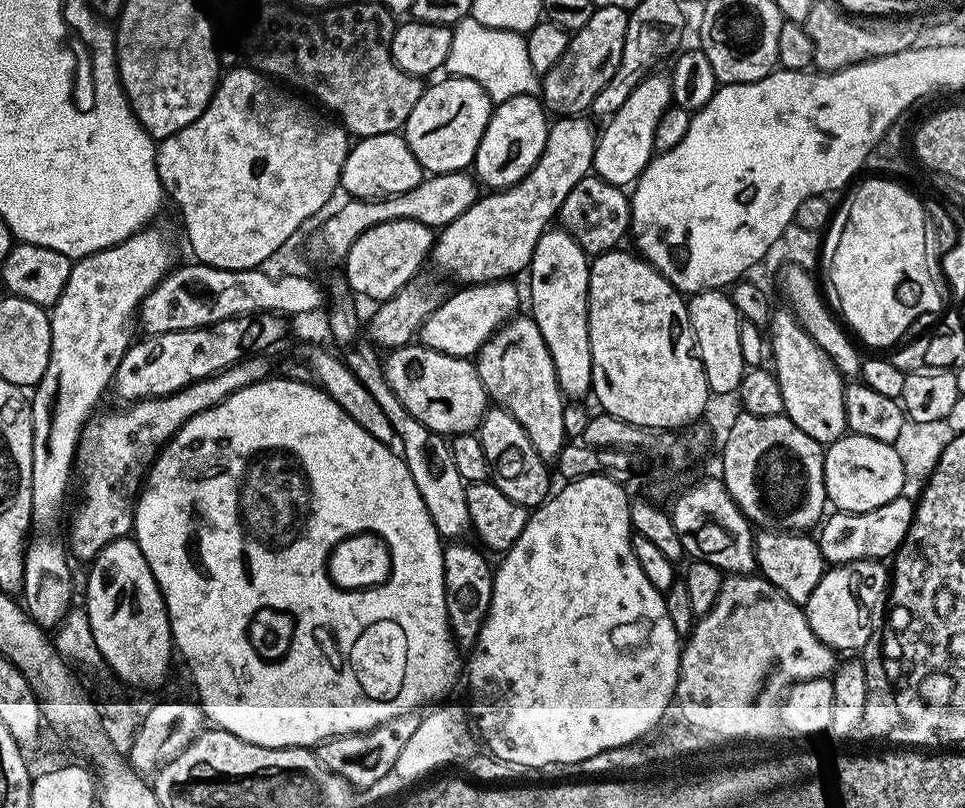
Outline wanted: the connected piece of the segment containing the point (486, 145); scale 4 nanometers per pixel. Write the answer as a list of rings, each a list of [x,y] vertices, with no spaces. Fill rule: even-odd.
[[[539,95],[512,97],[497,103],[482,134],[482,142],[478,142],[474,161],[477,181],[483,187],[485,184],[485,189],[499,190],[514,186],[519,180],[526,178],[546,146],[549,123],[549,113]]]

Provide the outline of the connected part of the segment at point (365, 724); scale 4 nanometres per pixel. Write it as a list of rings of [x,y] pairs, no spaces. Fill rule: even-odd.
[[[283,378],[259,380],[230,394],[218,402],[218,406],[202,410],[202,414],[194,414],[194,418],[186,421],[160,449],[136,502],[134,539],[164,596],[172,627],[172,642],[175,651],[188,659],[188,672],[196,687],[195,699],[215,727],[254,746],[312,748],[335,736],[365,732],[387,720],[415,713],[420,710],[416,708],[423,704],[435,705],[444,698],[439,696],[451,690],[456,675],[459,672],[461,675],[462,660],[456,657],[456,640],[450,638],[444,597],[445,545],[430,518],[430,510],[426,510],[426,502],[422,502],[422,494],[418,494],[418,486],[414,486],[414,478],[410,478],[403,455],[392,451],[389,445],[366,434],[366,430],[362,430],[362,426],[358,426],[358,422],[354,422],[354,418],[350,418],[350,414],[346,414],[338,402],[334,402],[334,398],[327,396],[323,388]],[[356,528],[376,528],[376,532],[388,535],[388,542],[404,540],[404,566],[396,568],[393,580],[384,590],[378,590],[375,594],[367,591],[360,600],[351,600],[345,595],[335,594],[328,580],[324,580],[324,563],[320,557],[323,552],[328,552],[332,540],[340,540],[344,532],[356,532]]]

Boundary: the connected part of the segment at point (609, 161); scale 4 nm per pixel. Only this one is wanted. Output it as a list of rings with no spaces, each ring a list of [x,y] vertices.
[[[657,70],[649,74],[605,123],[608,125],[599,129],[596,137],[592,172],[619,188],[627,189],[635,185],[637,178],[646,170],[654,155],[654,130],[658,130],[662,114],[673,107],[672,77],[665,73],[663,76],[662,73]]]

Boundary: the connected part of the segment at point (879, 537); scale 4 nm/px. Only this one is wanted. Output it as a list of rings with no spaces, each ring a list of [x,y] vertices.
[[[904,494],[896,496],[886,502],[886,506],[878,506],[869,512],[833,511],[833,516],[829,515],[818,528],[818,543],[825,561],[835,566],[849,564],[855,560],[883,561],[884,556],[891,557],[896,554],[905,541],[912,519],[916,516],[915,503],[911,499],[908,501],[906,497]]]

